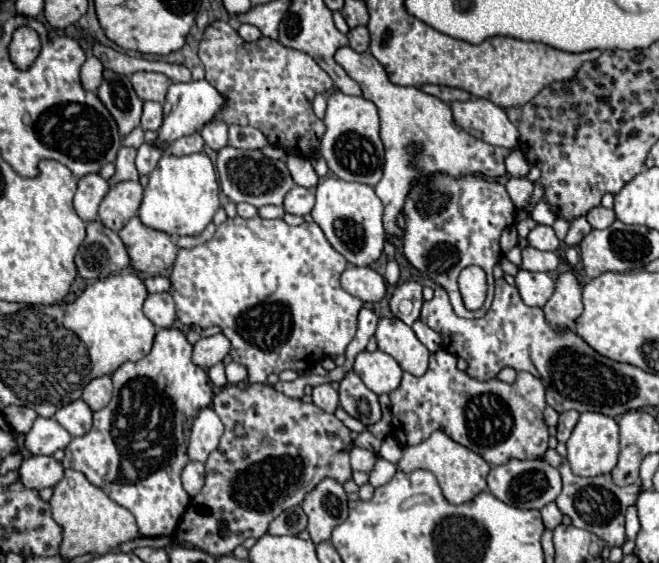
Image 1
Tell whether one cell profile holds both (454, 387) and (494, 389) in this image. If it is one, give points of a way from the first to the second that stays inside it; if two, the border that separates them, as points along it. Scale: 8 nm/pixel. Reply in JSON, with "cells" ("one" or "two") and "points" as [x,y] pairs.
{"cells":"one","points":[[474,388]]}

